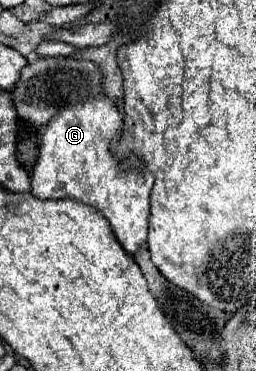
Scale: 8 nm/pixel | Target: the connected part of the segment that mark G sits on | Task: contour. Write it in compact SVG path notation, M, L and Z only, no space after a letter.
M106 95L64 107L42 133L40 157L32 171L30 193L38 199L70 197L98 209L110 223L122 249L128 255L134 255L146 245L150 217L148 199L154 176L146 167L138 166L142 165L140 159L128 157L126 161L120 161L112 155L110 141L120 137L120 129L122 117L114 101Z

